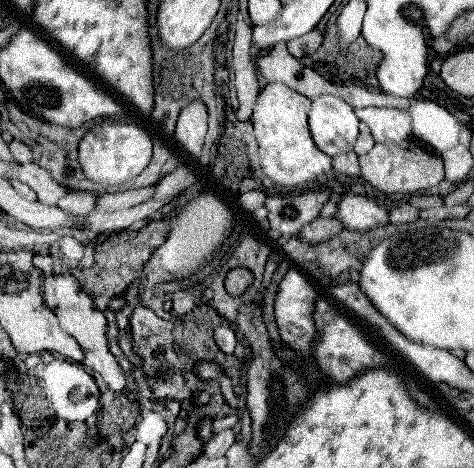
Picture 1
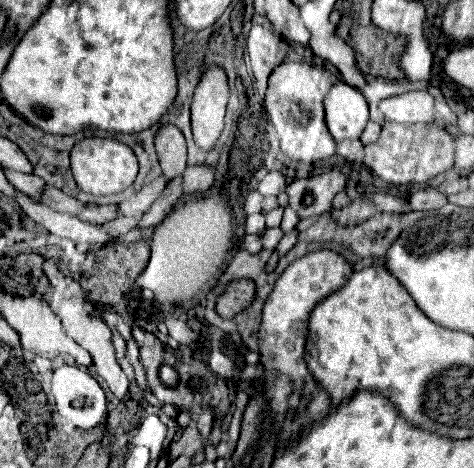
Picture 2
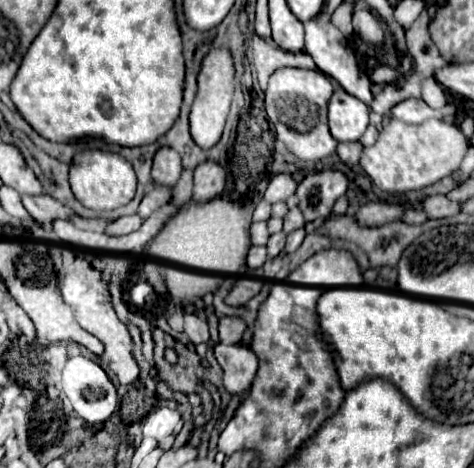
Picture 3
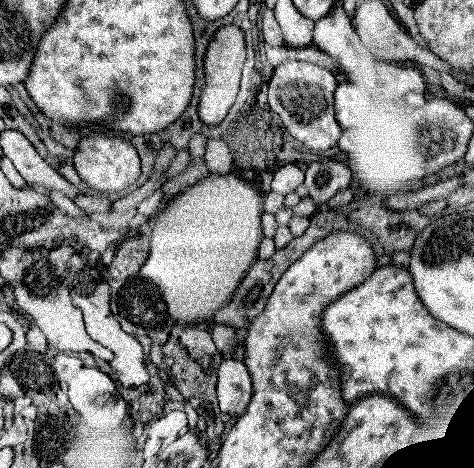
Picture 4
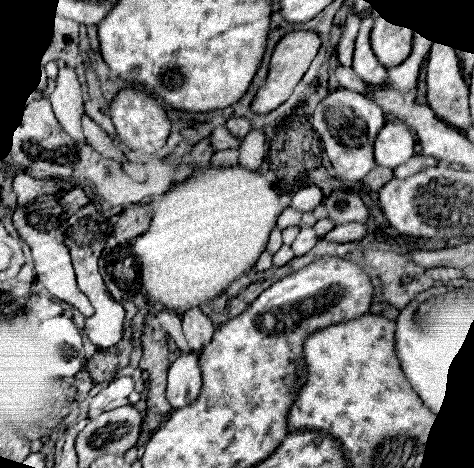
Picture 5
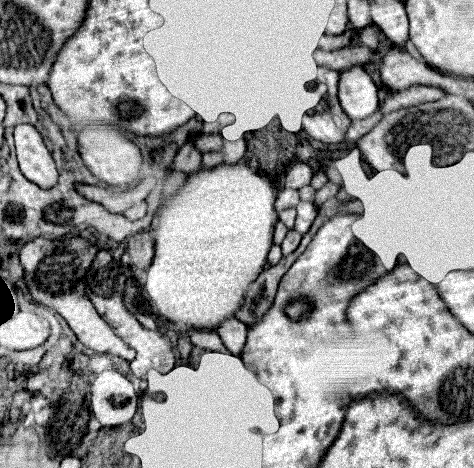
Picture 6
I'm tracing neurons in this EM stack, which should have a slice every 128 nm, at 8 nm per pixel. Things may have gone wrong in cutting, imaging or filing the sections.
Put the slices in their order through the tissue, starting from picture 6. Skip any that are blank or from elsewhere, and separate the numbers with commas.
6, 5, 4, 3, 2, 1

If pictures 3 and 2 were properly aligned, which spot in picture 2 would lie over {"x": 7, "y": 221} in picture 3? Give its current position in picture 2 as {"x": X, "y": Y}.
{"x": 10, "y": 206}

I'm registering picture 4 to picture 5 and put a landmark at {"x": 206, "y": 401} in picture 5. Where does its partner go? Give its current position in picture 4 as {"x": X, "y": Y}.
{"x": 262, "y": 402}

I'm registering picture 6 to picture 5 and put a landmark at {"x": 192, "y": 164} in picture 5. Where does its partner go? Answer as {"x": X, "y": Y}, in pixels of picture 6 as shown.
{"x": 172, "y": 182}

